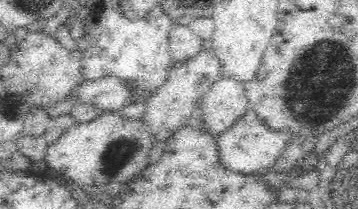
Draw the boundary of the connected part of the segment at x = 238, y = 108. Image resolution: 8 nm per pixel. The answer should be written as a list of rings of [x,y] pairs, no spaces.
[[[234,79],[214,82],[202,94],[202,111],[197,113],[202,120],[202,129],[217,137],[231,128],[247,110],[244,85]]]

